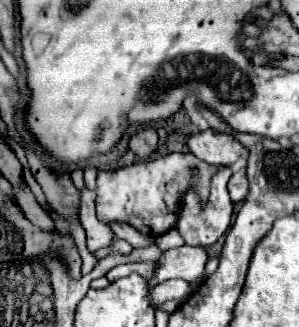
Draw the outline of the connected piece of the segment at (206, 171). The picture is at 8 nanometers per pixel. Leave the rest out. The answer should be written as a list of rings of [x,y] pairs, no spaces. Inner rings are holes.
[[[171,153],[159,159],[147,159],[141,163],[133,163],[121,167],[117,171],[99,173],[97,177],[97,217],[103,223],[119,221],[135,227],[147,235],[161,235],[175,227],[181,211],[183,193],[189,187],[199,189],[201,199],[207,199],[207,187],[211,175],[217,167],[207,165],[191,153]],[[173,199],[177,199],[177,207],[173,209]]]

